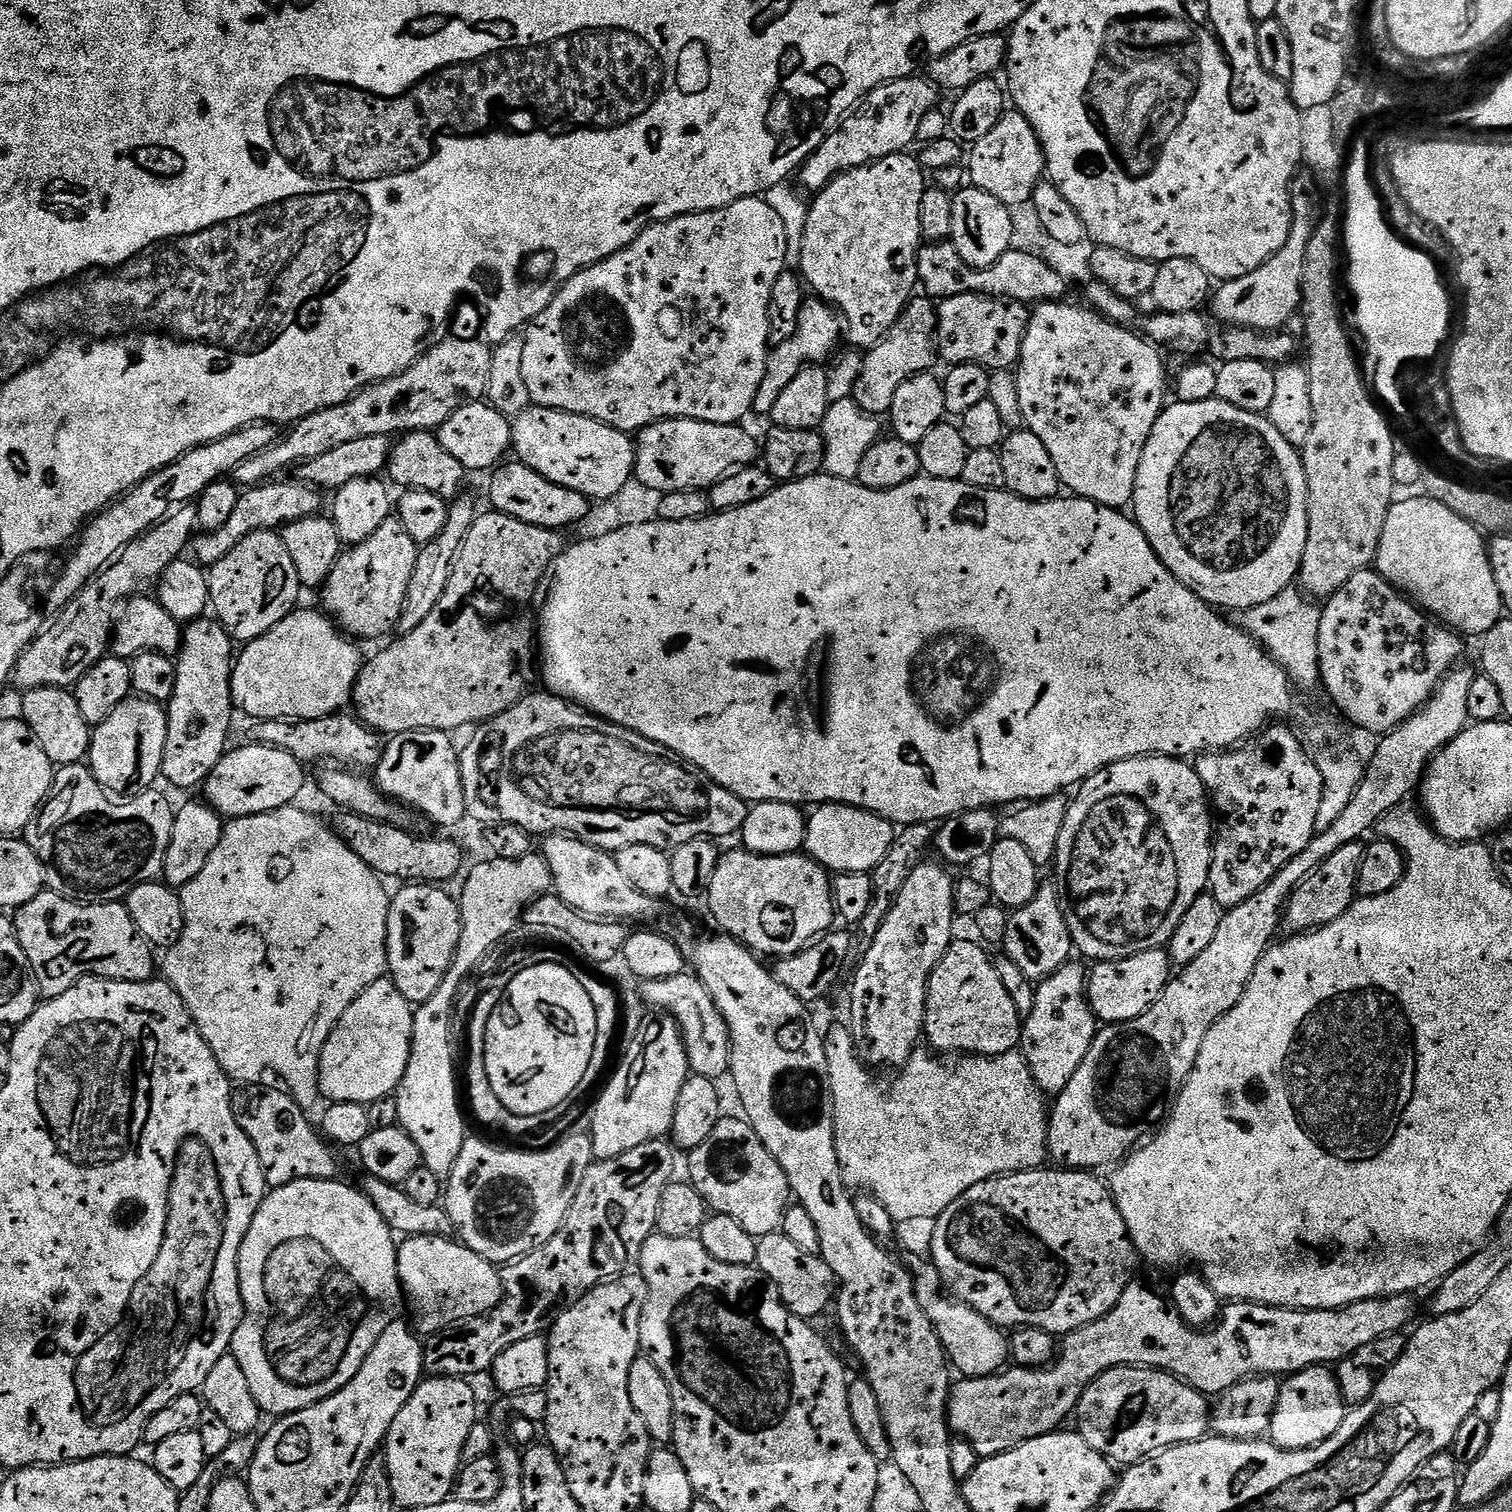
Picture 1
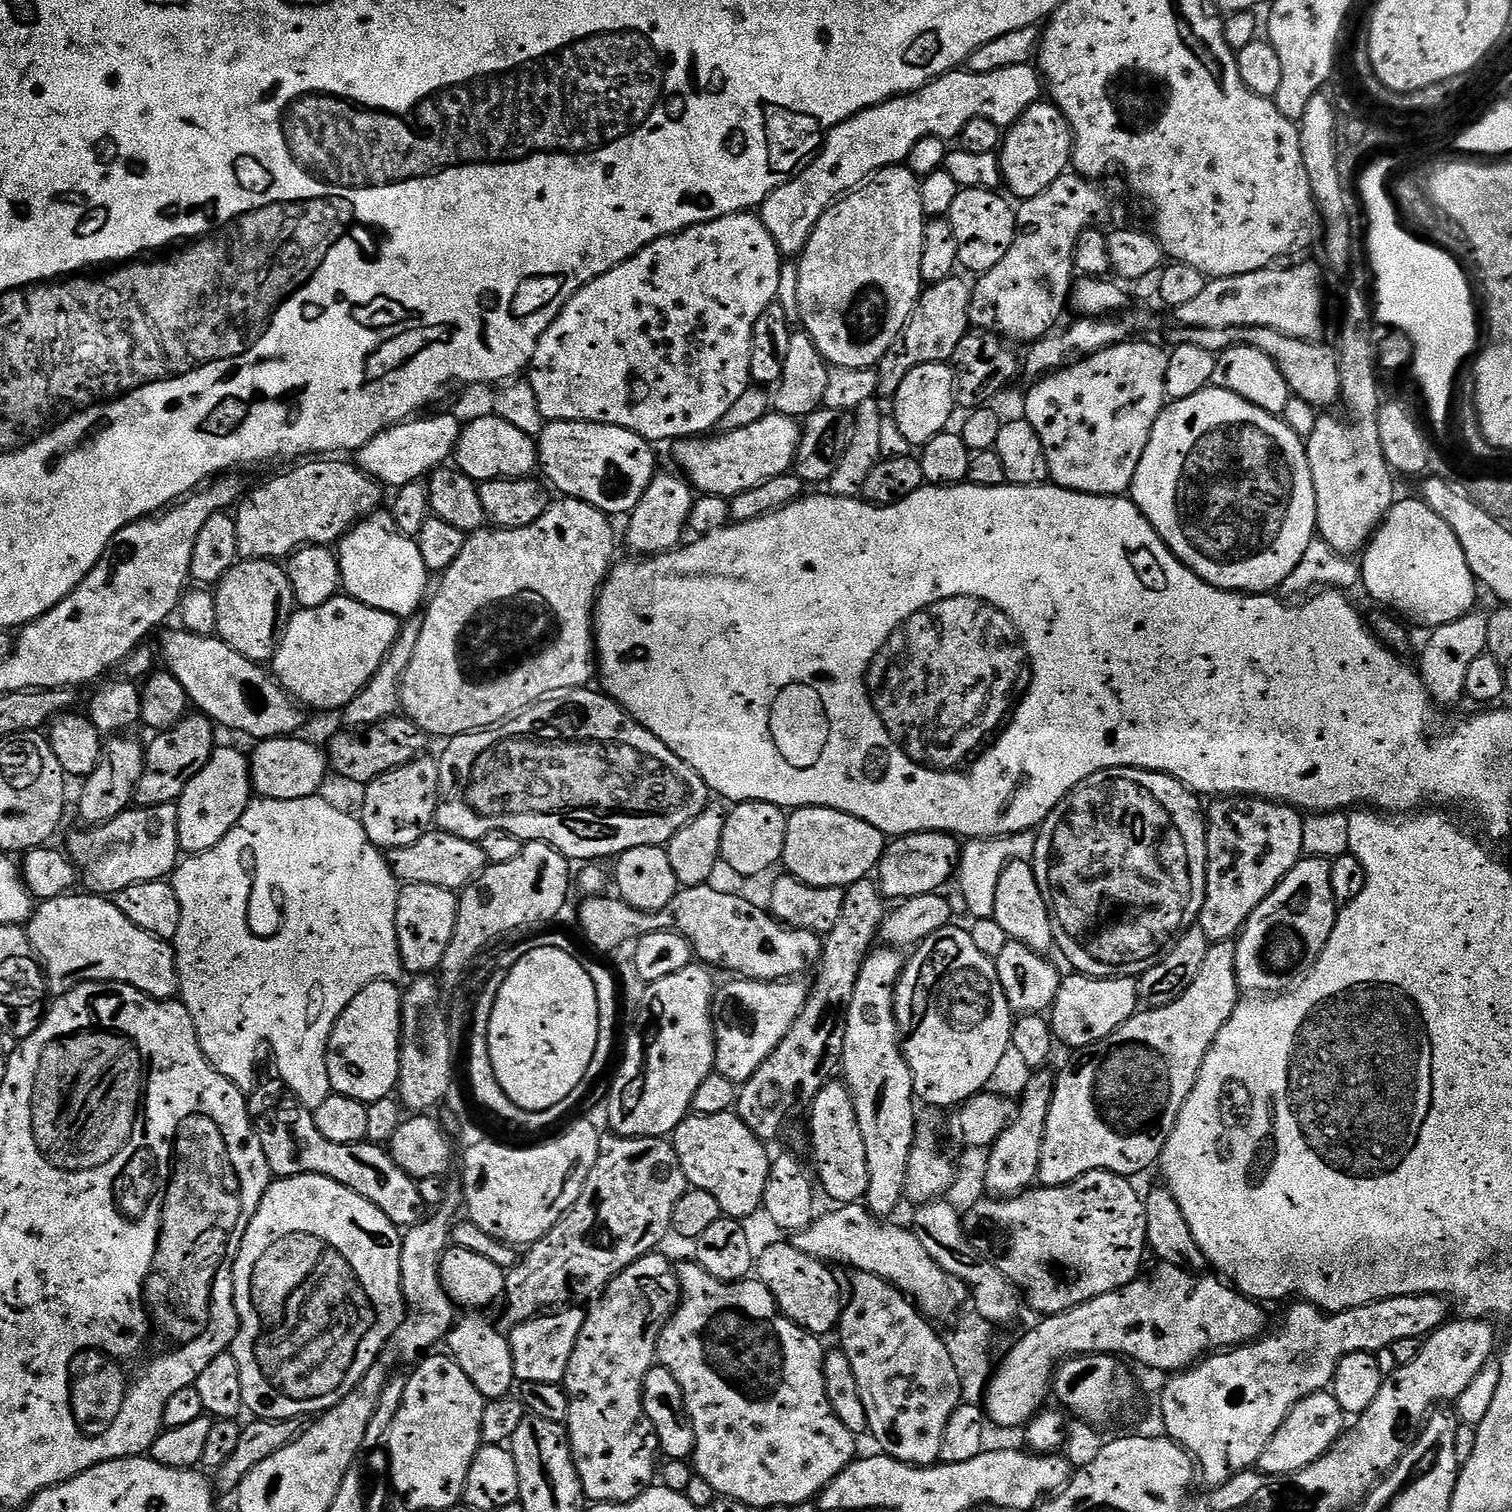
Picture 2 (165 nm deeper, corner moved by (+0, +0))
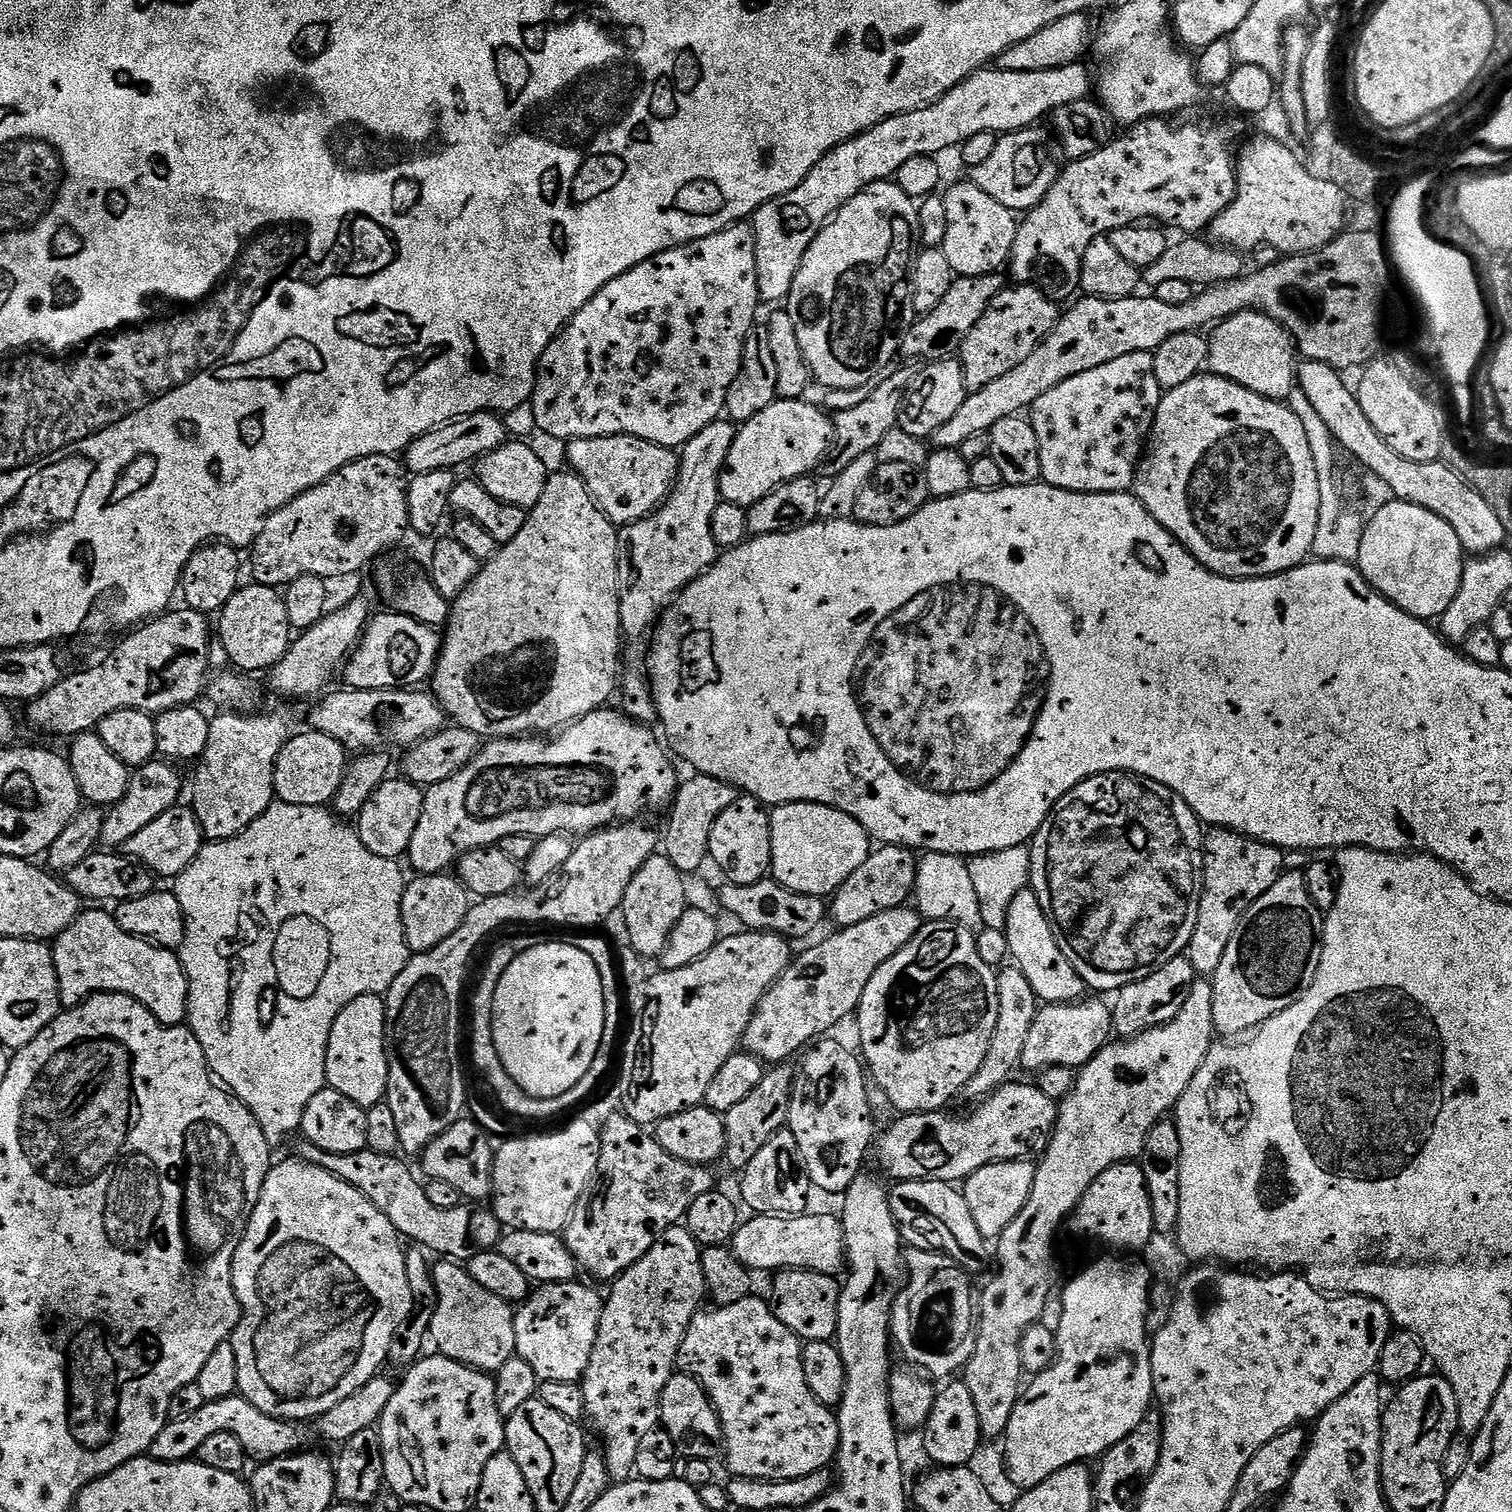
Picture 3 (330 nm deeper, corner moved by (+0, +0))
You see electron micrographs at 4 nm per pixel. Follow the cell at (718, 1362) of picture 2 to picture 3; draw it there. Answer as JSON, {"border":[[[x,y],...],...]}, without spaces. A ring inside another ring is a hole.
{"border":[[[753,1294],[746,1297],[742,1302],[734,1302],[734,1306],[713,1307],[713,1312],[701,1310],[690,1322],[688,1333],[684,1335],[684,1341],[680,1347],[679,1367],[688,1375],[693,1376],[706,1390],[711,1398],[712,1404],[716,1407],[716,1413],[720,1419],[720,1425],[724,1431],[724,1456],[728,1460],[728,1468],[731,1475],[736,1478],[750,1478],[751,1480],[797,1480],[806,1478],[818,1470],[828,1468],[835,1461],[836,1453],[840,1450],[840,1421],[837,1413],[826,1407],[806,1386],[806,1374],[802,1368],[802,1354],[804,1353],[802,1341],[795,1336],[786,1325],[780,1321],[767,1299],[759,1300],[759,1295]]]}

